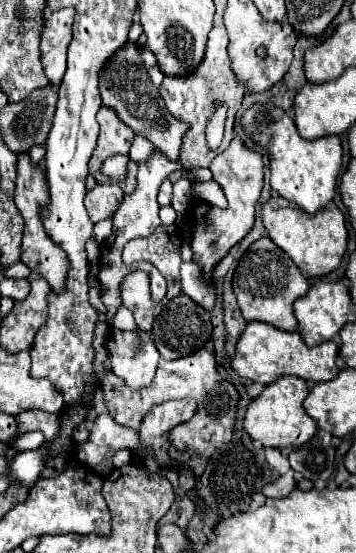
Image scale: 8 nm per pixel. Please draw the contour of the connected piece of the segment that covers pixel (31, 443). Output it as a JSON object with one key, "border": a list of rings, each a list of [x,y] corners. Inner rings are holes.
{"border":[[[26,432],[16,440],[16,448],[18,450],[36,450],[38,444],[42,444],[42,436],[38,432]]]}

